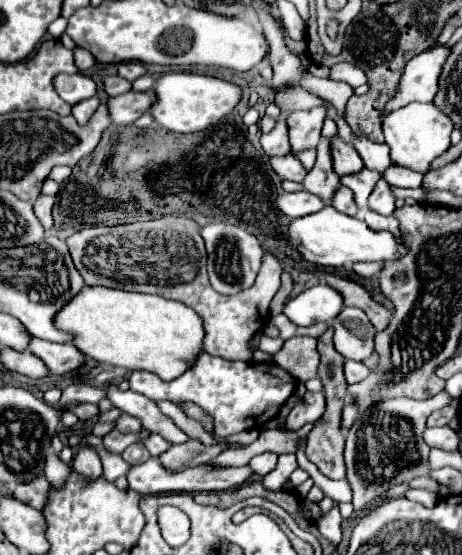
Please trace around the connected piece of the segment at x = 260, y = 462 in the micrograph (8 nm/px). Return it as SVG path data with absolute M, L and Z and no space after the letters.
M266 452L266 454L260 454L260 456L252 458L252 460L250 460L250 466L252 466L260 476L264 476L264 474L268 474L270 470L276 468L276 460L278 460L278 456Z

